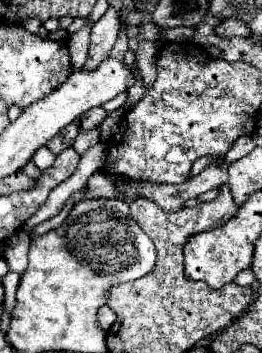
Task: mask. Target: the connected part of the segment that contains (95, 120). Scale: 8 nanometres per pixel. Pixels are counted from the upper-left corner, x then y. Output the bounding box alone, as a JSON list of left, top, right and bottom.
[76,106,107,130]

